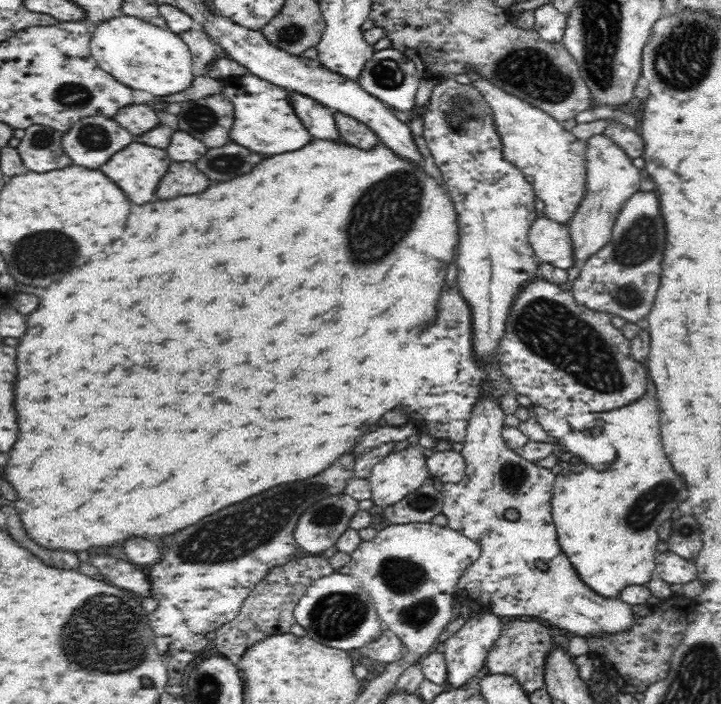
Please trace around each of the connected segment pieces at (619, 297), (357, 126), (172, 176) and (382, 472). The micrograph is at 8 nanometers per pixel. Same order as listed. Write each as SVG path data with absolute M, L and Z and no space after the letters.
M655 189L650 191L638 190L628 198L620 209L618 217L612 228L612 238L602 246L596 254L590 255L580 266L580 274L572 282L566 284L578 304L582 304L592 310L601 310L608 314L616 314L626 318L628 322L637 323L650 312L654 306L654 296L660 286L660 264L664 256L666 246L666 224L660 214L659 194Z
M338 111L334 112L334 118L336 119L336 126L341 134L341 138L350 146L367 151L372 150L380 143L378 135L355 118Z
M174 162L168 170L168 174L162 178L156 196L160 200L174 198L174 196L188 196L188 194L200 194L210 186L210 178L202 174L194 164L190 162Z
M411 445L375 463L368 478L373 503L385 507L396 504L407 494L429 483L426 460L422 449Z

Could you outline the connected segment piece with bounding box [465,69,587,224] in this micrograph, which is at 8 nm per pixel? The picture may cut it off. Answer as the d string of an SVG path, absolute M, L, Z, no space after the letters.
M469 69L465 74L470 78L469 84L480 91L484 101L488 103L494 127L496 127L496 132L502 143L504 158L527 176L532 183L535 198L540 198L544 202L545 206L541 216L562 224L567 223L574 216L578 204L584 198L587 179L586 141L580 140L570 131L566 131L561 123L552 118L547 112L544 112L544 110L532 106L529 102L524 102L517 96L508 94L508 92L498 88L493 82L490 82L490 79L482 77L474 69Z

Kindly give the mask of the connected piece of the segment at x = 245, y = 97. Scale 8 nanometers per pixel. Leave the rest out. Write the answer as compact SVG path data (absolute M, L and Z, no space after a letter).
M251 73L246 76L230 77L226 83L223 92L234 102L234 110L236 110L236 120L230 130L230 138L236 144L262 154L292 152L310 144L312 136L302 126L300 118L296 116L290 104L290 98L292 98L290 90L276 86Z

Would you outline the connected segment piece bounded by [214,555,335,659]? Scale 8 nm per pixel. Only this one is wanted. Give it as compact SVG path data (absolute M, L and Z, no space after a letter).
M306 555L305 558L293 559L285 565L274 567L269 575L254 587L254 594L250 594L243 602L244 606L239 615L214 631L216 650L230 659L232 656L242 656L246 649L269 636L290 633L292 626L296 624L294 609L310 583L334 573L329 560L320 555Z

